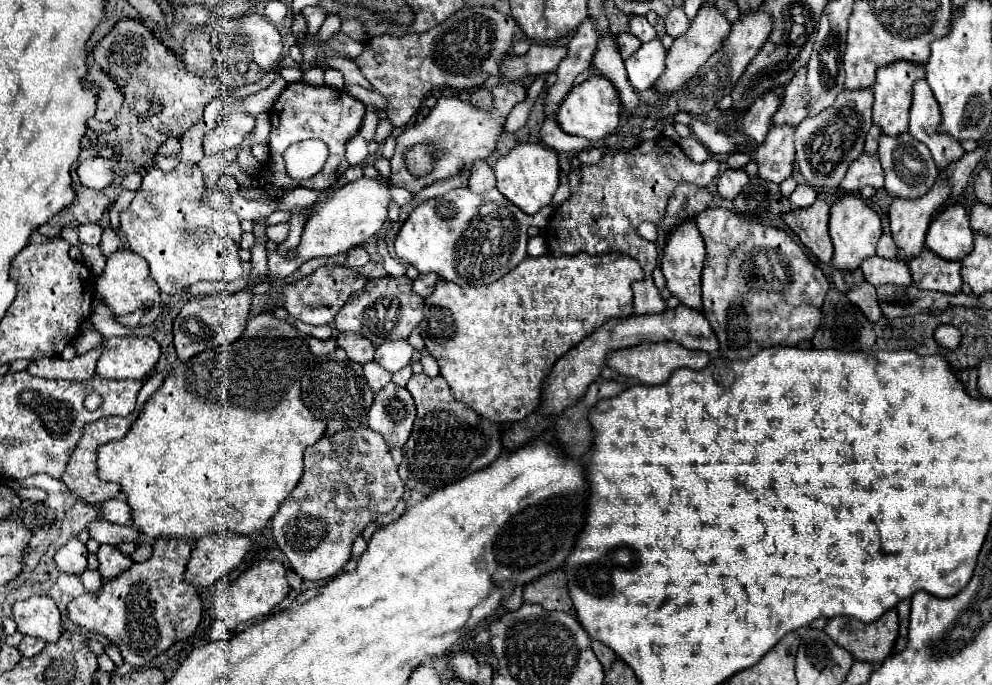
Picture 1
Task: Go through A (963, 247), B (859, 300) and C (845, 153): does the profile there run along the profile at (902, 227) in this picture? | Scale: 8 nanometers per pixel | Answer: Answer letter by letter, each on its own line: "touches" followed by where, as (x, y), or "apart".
A: touches (927, 230)
B: apart
C: apart

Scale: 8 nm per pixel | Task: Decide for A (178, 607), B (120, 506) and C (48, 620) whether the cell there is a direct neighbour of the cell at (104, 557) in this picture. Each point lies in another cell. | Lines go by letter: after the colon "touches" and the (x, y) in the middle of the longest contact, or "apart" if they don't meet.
A: touches (119, 575)
B: apart
C: apart

